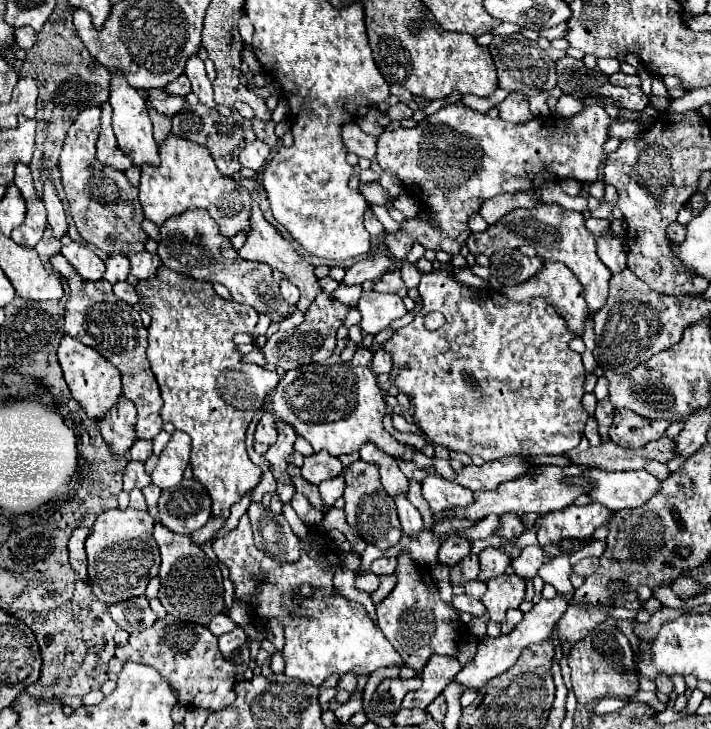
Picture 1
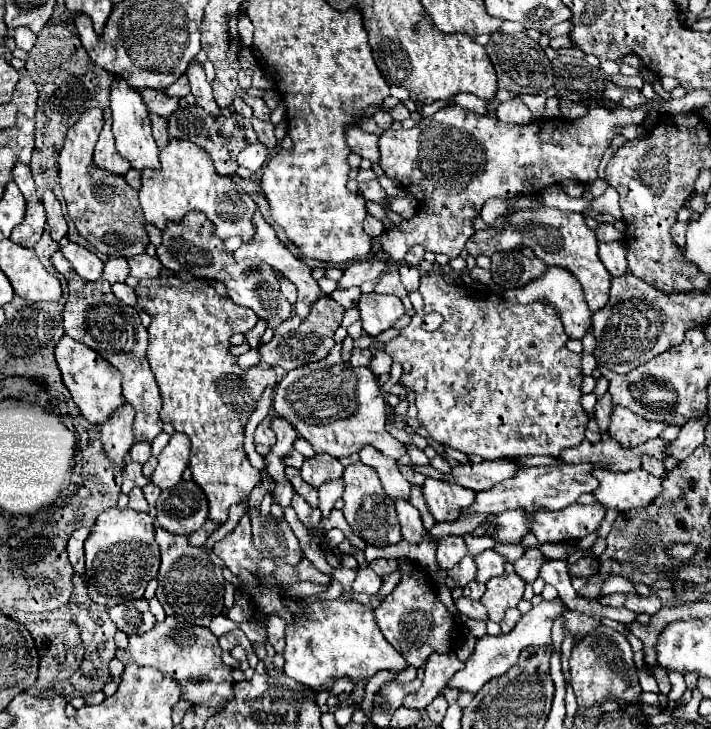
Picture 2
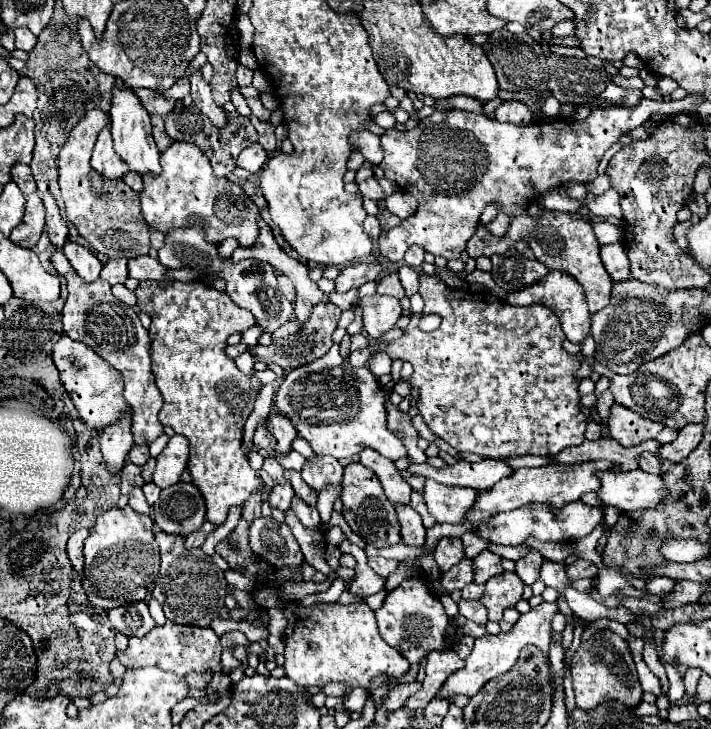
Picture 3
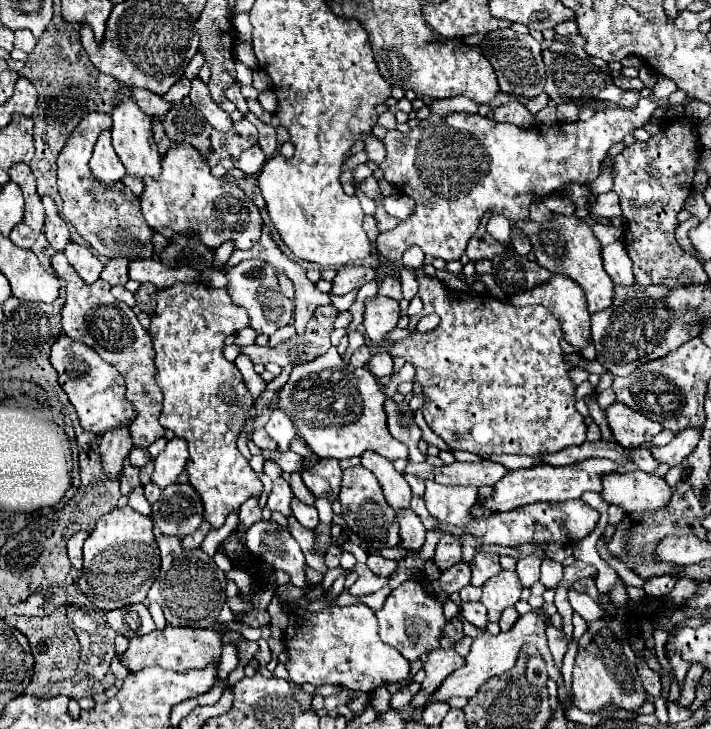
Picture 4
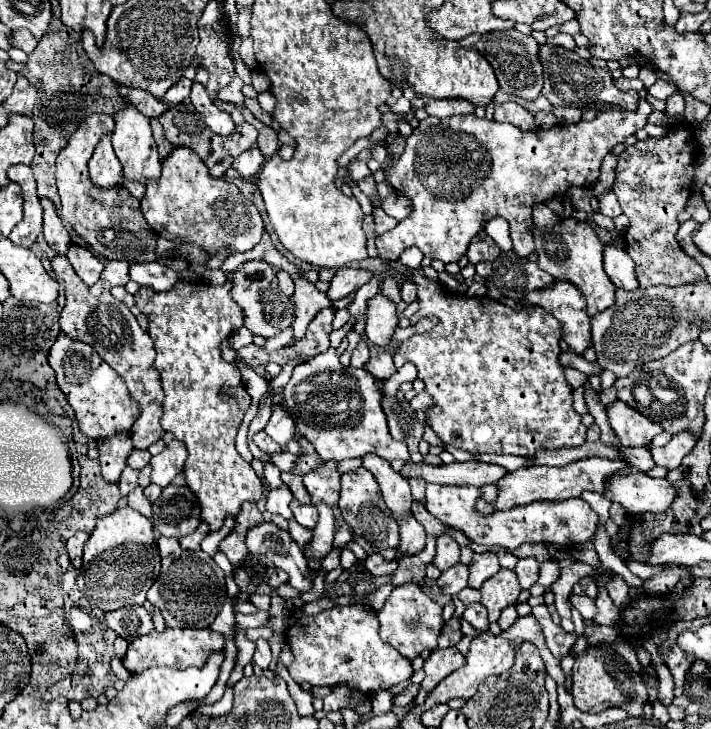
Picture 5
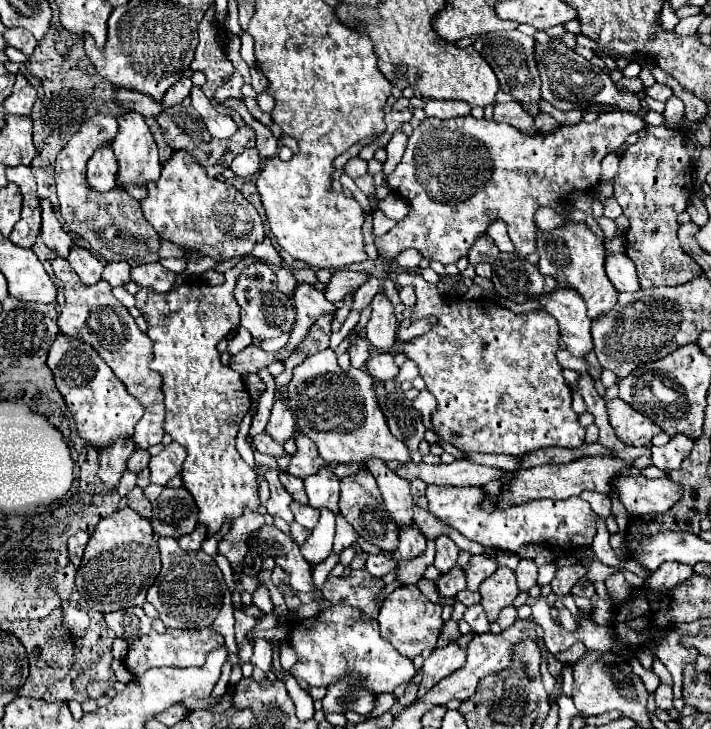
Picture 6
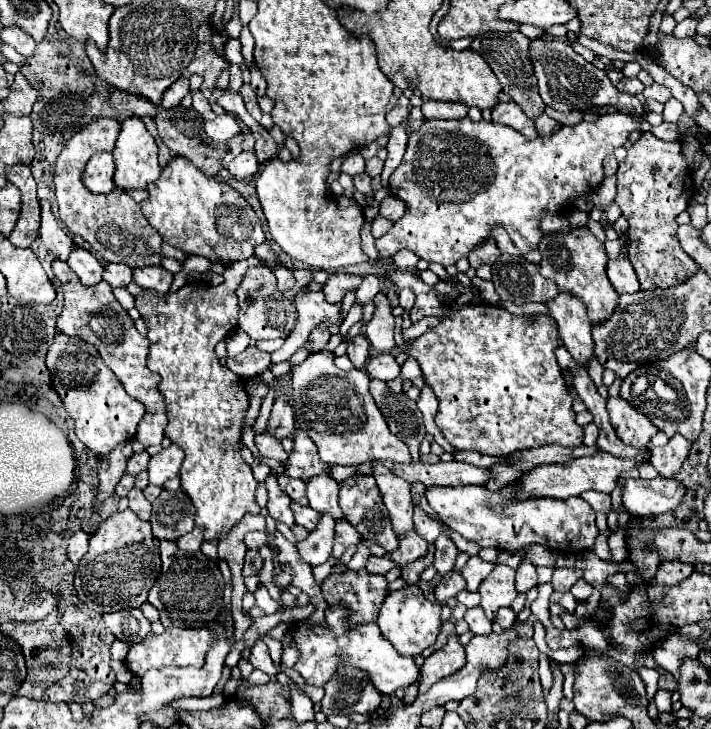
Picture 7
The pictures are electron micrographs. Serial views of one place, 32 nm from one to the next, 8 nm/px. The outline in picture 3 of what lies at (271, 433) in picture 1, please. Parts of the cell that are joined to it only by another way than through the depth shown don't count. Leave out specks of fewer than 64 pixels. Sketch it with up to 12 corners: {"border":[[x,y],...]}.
{"border":[[258,426],[254,432],[254,444],[258,448],[274,444],[266,426]]}

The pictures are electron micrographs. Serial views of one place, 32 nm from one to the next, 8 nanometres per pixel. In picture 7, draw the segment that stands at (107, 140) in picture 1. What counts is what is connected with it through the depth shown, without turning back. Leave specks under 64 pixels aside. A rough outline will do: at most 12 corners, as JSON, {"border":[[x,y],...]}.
{"border":[[102,152],[88,160],[82,182],[92,194],[114,190],[114,158]]}

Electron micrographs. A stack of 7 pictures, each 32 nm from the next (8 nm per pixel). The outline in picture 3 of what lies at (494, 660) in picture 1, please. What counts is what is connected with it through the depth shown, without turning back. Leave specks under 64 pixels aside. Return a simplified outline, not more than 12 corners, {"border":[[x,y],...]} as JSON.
{"border":[[558,606],[532,608],[510,632],[476,638],[466,666],[436,698],[474,696],[508,672],[518,652],[538,646],[548,658]]}

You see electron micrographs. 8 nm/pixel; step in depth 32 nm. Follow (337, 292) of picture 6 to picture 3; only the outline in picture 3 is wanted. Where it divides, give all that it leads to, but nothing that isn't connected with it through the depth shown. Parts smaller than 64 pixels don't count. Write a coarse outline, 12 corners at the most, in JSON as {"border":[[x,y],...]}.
{"border":[[358,264],[340,270],[336,292],[360,288],[376,280],[378,264]]}

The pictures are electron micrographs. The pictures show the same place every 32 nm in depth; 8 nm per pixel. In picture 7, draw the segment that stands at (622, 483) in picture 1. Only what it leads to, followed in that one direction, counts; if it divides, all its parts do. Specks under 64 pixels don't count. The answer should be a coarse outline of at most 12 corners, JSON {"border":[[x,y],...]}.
{"border":[[630,478],[624,506],[632,516],[676,510],[678,480]]}

